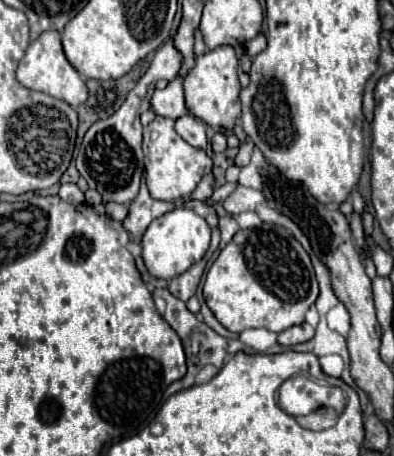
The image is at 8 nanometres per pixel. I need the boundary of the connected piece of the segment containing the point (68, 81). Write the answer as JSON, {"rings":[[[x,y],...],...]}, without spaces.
{"rings":[[[48,30],[48,34],[40,34],[38,40],[30,42],[24,58],[18,64],[16,70],[16,78],[22,86],[30,88],[30,90],[38,90],[44,92],[48,96],[60,98],[64,102],[68,102],[72,108],[78,108],[80,104],[86,102],[88,98],[88,88],[84,78],[78,74],[78,70],[68,62],[64,50],[62,50],[62,42],[60,42],[60,34],[54,30]]]}

